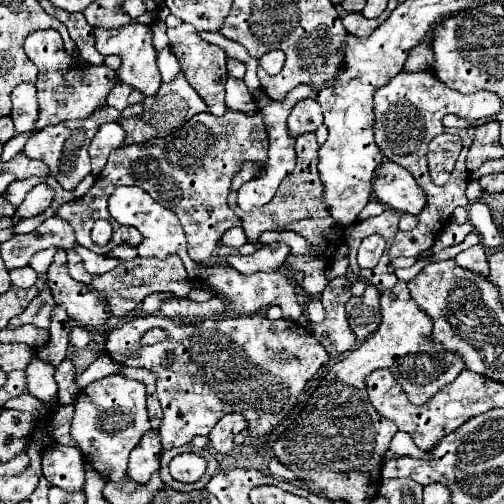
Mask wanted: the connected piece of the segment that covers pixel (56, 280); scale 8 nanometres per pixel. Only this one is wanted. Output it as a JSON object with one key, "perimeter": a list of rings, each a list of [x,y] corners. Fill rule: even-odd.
{"perimeter":[[[57,253],[55,261],[51,263],[47,271],[47,281],[51,287],[51,293],[55,297],[55,303],[59,307],[65,307],[69,319],[73,319],[83,329],[93,327],[105,327],[107,325],[107,311],[105,303],[97,299],[95,291],[89,289],[89,285],[75,281],[67,273],[67,261],[65,253]]]}

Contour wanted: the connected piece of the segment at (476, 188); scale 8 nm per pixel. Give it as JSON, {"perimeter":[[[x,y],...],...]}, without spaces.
{"perimeter":[[[471,179],[469,185],[467,185],[467,199],[469,199],[469,203],[479,201],[479,199],[483,199],[485,195],[487,195],[487,191],[481,191],[479,181],[477,181],[477,179]]]}

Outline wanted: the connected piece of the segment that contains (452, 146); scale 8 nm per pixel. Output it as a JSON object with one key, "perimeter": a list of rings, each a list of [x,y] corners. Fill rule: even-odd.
{"perimeter":[[[439,135],[429,143],[427,149],[428,170],[435,183],[445,183],[449,179],[449,173],[455,167],[461,147],[463,147],[463,143],[457,135]]]}

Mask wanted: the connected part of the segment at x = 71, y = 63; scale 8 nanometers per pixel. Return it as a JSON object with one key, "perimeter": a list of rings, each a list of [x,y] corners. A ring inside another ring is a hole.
{"perimeter":[[[54,29],[39,30],[25,39],[27,57],[39,67],[37,101],[39,101],[39,117],[35,123],[35,131],[41,131],[47,125],[55,125],[65,119],[85,119],[93,111],[107,105],[107,95],[117,83],[117,75],[109,67],[95,67],[81,61],[75,53],[65,51],[61,37]],[[59,37],[59,41],[53,41]]]}

